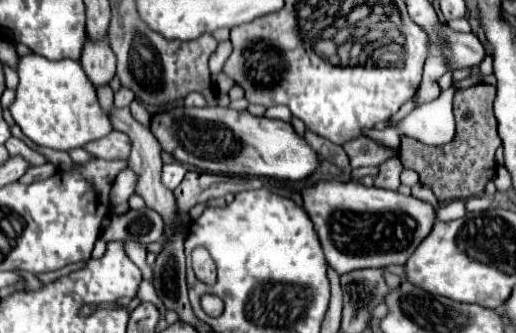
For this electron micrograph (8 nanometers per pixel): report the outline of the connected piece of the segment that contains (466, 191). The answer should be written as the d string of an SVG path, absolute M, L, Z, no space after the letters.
M474 84L466 90L458 90L454 94L454 118L456 118L456 134L454 140L442 148L432 148L422 144L420 140L402 136L400 138L400 160L404 168L410 168L420 174L420 182L428 184L436 198L442 202L470 198L484 194L484 188L490 178L496 174L494 152L500 146L500 138L496 134L496 118L494 118L493 102L496 88L490 84Z

